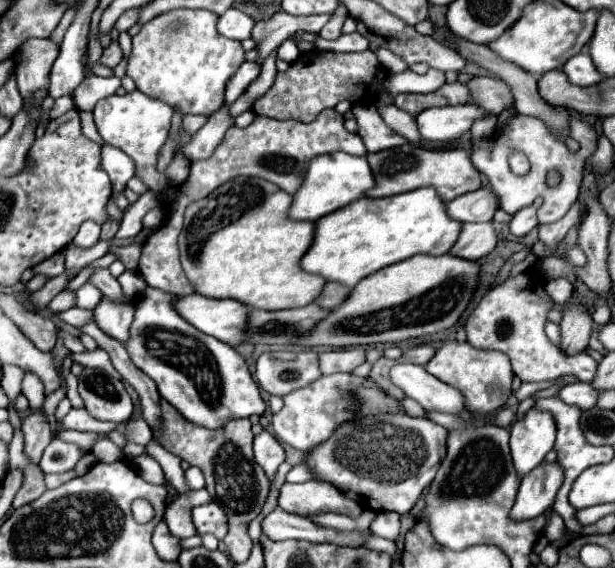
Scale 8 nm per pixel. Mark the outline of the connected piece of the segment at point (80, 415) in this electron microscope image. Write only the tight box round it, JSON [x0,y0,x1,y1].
[61,408,118,434]

